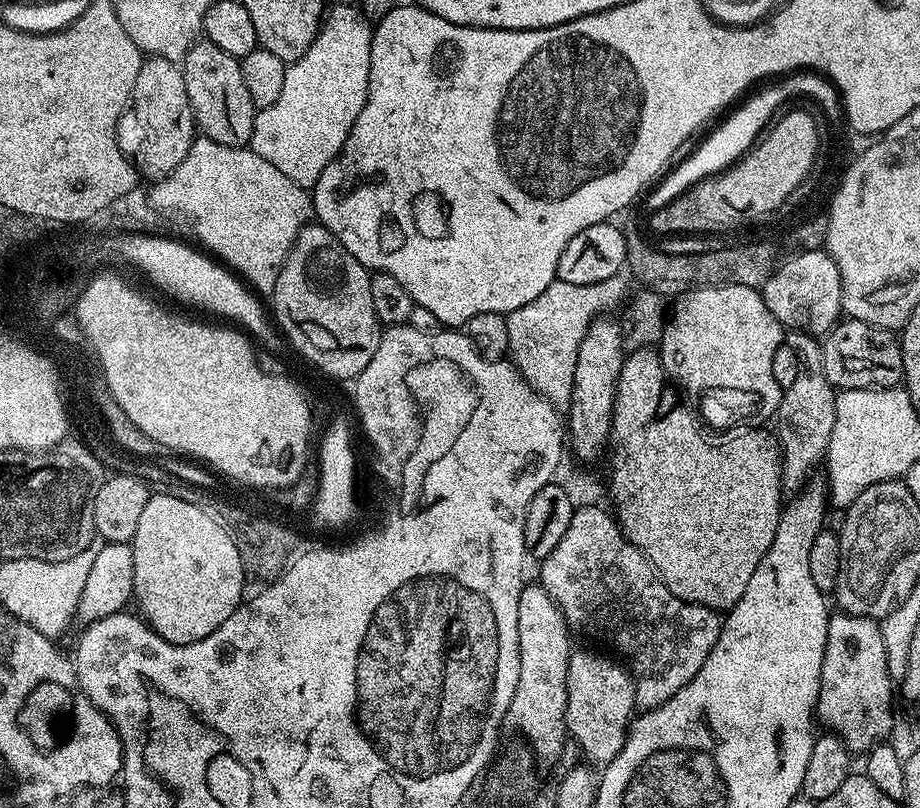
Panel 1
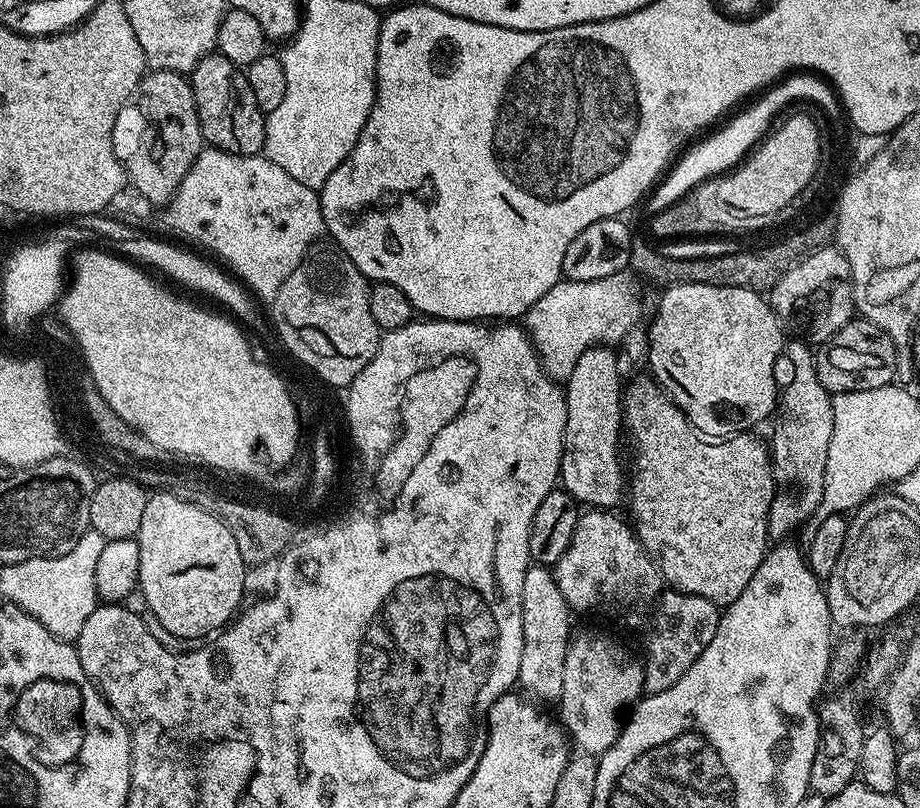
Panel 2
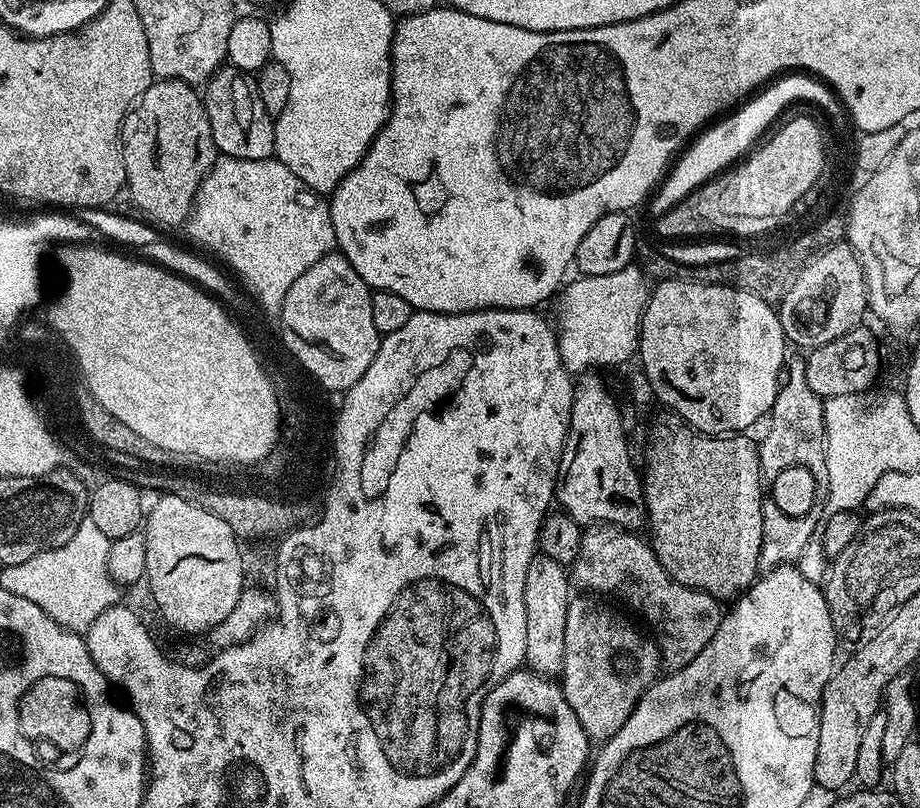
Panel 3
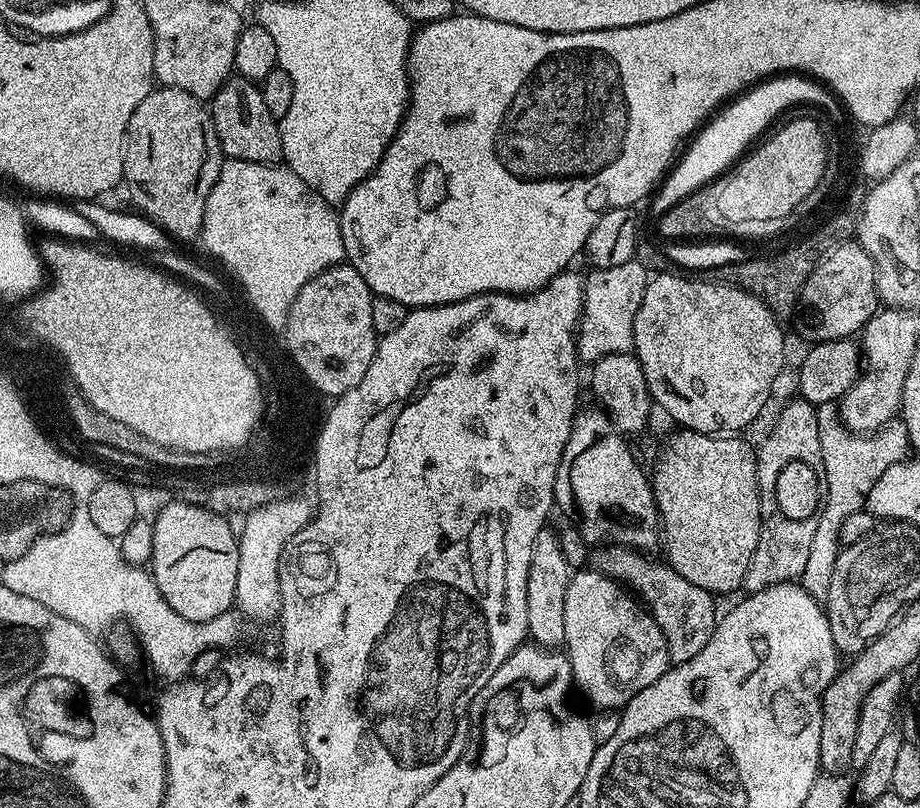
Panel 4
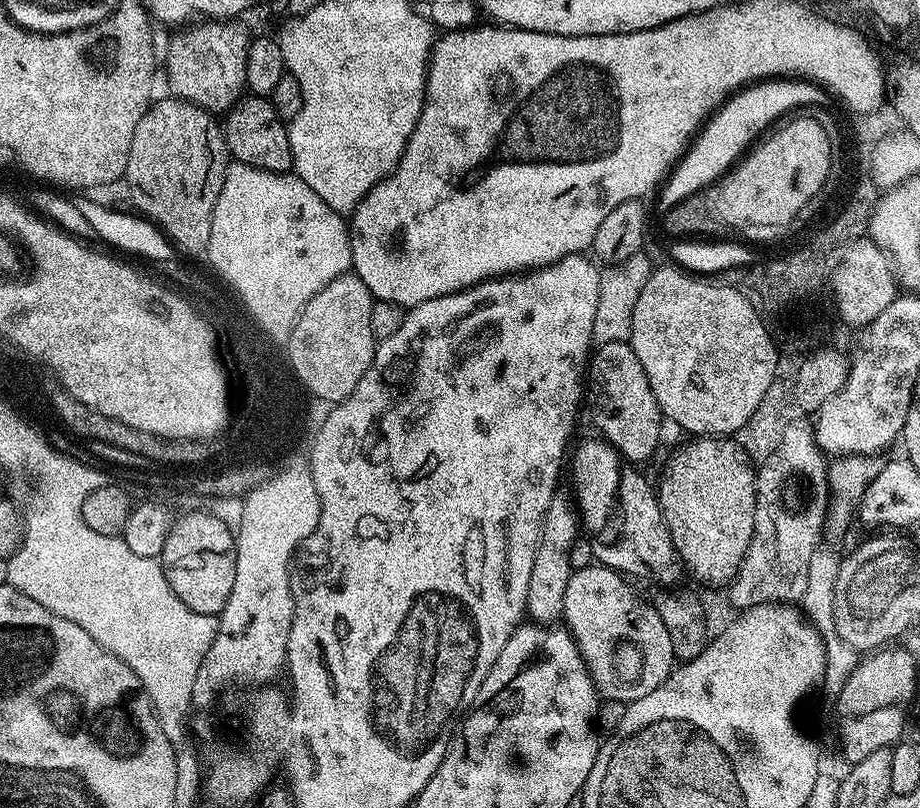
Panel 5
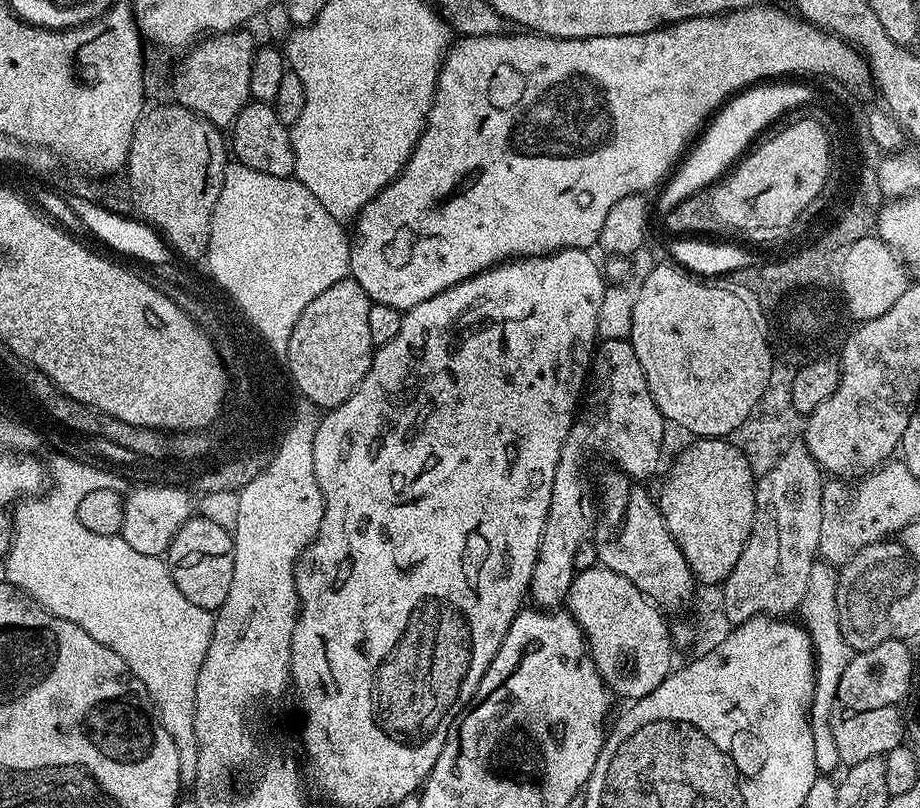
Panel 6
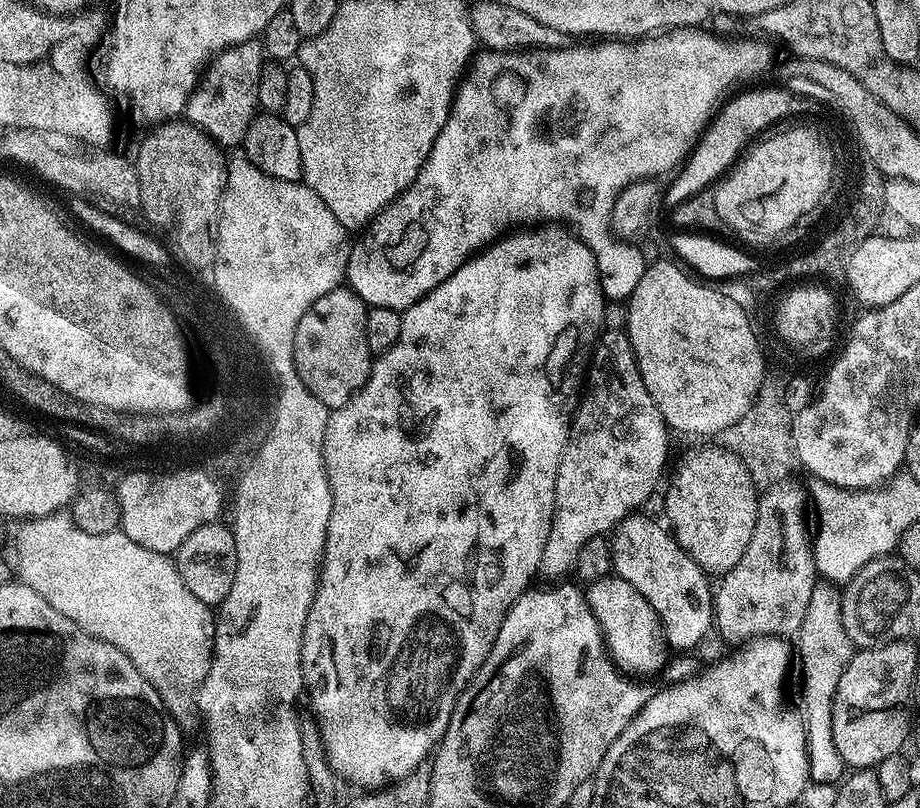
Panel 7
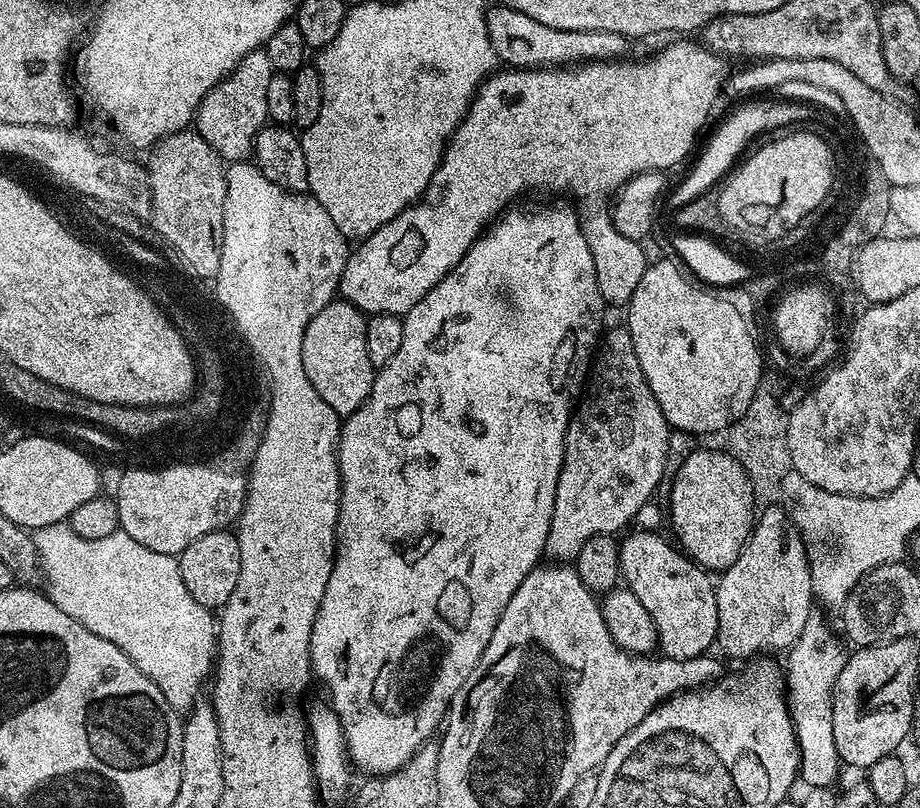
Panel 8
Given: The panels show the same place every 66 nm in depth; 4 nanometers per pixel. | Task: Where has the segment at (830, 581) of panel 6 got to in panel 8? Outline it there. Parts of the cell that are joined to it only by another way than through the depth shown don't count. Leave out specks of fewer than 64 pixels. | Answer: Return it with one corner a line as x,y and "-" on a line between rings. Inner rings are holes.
813,614
806,618
806,626
802,626
798,642
786,652
786,699
796,731
796,747
800,749
798,776
801,781
805,780
809,789
832,788
840,776
840,768
842,769
838,746
834,746
832,695
838,682
838,674
842,674
842,666
846,666
850,652
849,649
844,649
845,641
837,636
819,614

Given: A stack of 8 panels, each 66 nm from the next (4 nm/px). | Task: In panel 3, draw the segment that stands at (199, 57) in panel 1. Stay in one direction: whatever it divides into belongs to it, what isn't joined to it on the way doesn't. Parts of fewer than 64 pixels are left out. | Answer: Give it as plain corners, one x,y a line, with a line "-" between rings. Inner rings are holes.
221,66
213,72
211,78
202,88
204,109
210,122
212,137
216,143
216,150
220,156
233,156
239,160
271,160
276,155
274,146
274,130
276,125
273,117
262,106
262,98
258,94
255,83
250,82
249,77
238,68

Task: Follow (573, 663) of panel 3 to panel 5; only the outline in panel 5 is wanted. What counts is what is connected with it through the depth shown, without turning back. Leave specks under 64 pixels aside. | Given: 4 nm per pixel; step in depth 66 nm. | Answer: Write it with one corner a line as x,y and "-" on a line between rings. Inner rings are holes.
599,562
575,569
570,582
566,582
562,617
567,631
572,633
572,639
578,646
597,693
603,699
605,696
608,700
624,700
623,702
631,702
650,694
650,690
657,688
672,673
677,663
674,646
670,642
670,630
666,630
666,622
662,622
655,607
651,603
647,604
627,582
629,583
621,573

